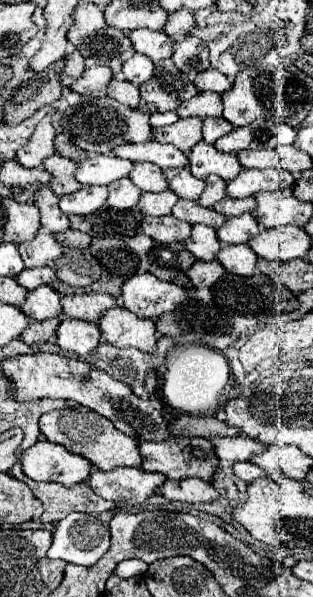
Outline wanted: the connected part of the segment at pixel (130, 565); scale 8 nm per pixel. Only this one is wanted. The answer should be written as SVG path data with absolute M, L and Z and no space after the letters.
M128 559L122 561L117 568L115 574L119 578L129 578L129 576L142 576L147 572L147 564L139 559Z

